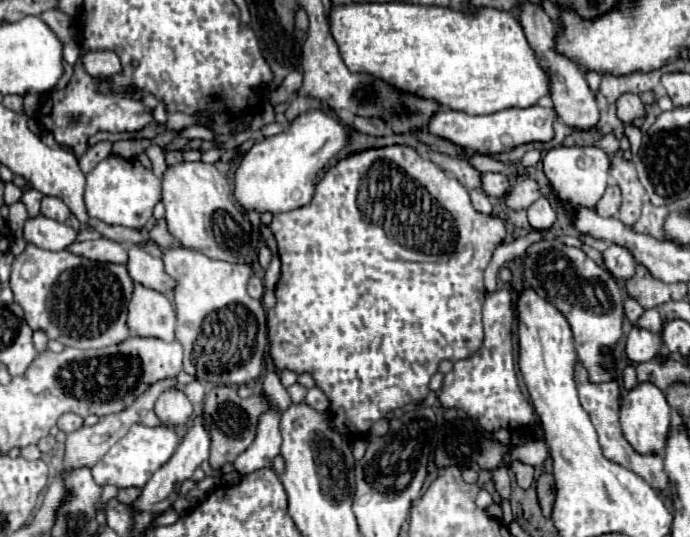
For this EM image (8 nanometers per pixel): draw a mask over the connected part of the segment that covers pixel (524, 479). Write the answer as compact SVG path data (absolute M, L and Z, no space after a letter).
M512 461L510 463L510 469L516 473L516 481L522 489L528 489L534 481L534 467L522 463L522 461Z

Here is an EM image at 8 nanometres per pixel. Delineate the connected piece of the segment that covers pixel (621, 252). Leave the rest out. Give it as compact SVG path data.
M612 243L604 253L604 265L608 267L608 271L614 277L622 277L622 279L630 279L634 275L636 269L636 261L630 249Z

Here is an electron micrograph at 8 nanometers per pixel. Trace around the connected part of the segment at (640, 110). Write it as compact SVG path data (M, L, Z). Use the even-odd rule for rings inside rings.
M626 93L626 95L622 95L622 97L616 101L616 115L618 115L618 119L620 119L622 123L634 121L634 119L646 117L646 107L644 107L644 103L640 101L638 95Z

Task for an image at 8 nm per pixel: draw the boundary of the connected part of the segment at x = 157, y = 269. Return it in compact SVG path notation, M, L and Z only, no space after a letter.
M128 247L128 273L134 283L142 283L144 287L150 287L160 293L170 293L176 287L176 281L164 271L162 259L150 257L144 249Z

